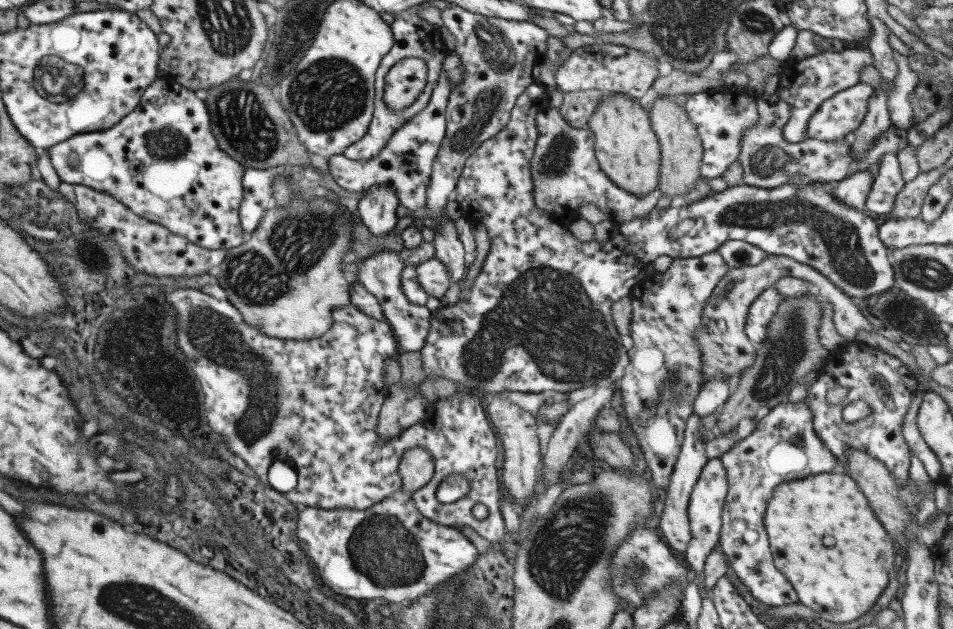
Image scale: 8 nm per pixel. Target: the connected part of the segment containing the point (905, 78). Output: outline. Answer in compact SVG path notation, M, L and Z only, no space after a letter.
M893 52L893 58L897 62L897 68L899 68L899 76L895 76L893 84L893 92L891 92L891 98L887 100L887 112L889 112L889 118L891 118L891 124L897 128L897 130L903 130L907 132L911 126L913 126L913 110L909 108L909 100L907 96L917 88L917 84L921 82L919 74L911 68L909 64L909 58Z

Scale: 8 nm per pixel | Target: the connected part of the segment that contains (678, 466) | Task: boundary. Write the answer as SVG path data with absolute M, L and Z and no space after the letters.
M689 416L685 422L685 432L683 432L683 442L677 454L677 460L673 464L669 484L665 486L665 498L663 498L663 510L659 514L657 530L661 530L661 538L665 538L665 544L673 550L673 554L683 554L687 548L687 542L691 540L691 530L689 530L689 518L687 518L687 506L689 506L689 496L693 492L695 482L699 480L703 466L709 462L705 456L705 436L699 430L699 416Z

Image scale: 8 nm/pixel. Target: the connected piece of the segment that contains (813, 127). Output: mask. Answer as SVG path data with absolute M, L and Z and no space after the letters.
M865 82L831 96L831 100L825 100L807 122L807 138L835 142L851 136L863 122L873 96L875 88Z

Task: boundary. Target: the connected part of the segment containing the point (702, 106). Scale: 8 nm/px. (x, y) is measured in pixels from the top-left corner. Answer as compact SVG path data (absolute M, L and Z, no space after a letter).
M707 90L707 92L699 92L693 94L685 106L683 112L689 120L689 124L695 128L695 134L701 142L703 148L703 160L701 160L701 178L707 180L715 180L715 178L723 178L723 172L737 162L737 156L741 152L741 138L743 134L751 128L757 126L759 122L759 112L757 112L757 100L753 98L753 94L749 90Z

